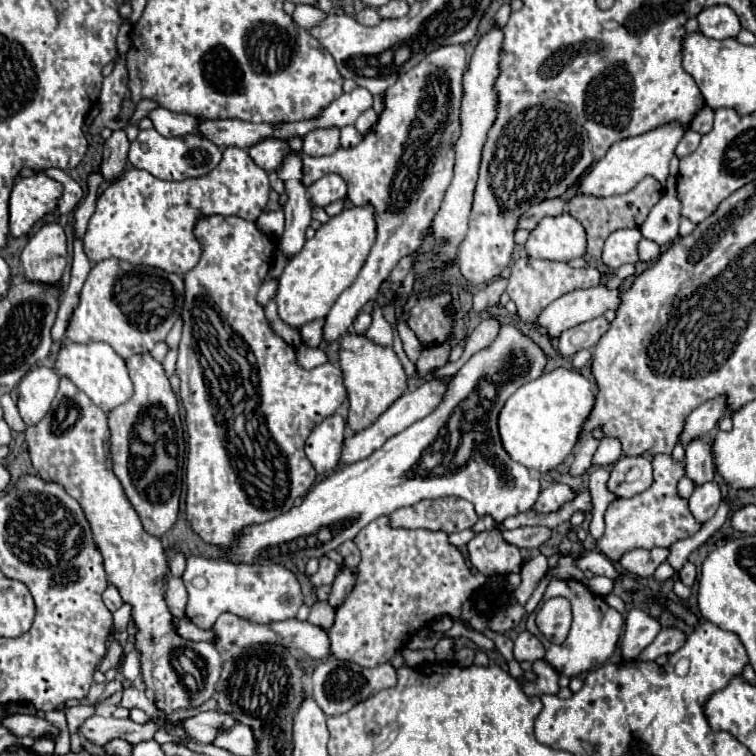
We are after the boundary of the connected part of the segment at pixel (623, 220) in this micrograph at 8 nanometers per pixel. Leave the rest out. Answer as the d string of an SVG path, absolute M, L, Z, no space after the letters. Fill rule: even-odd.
M645 177L635 189L631 189L629 193L623 195L615 195L615 197L595 197L595 195L583 195L583 193L575 193L569 201L567 201L567 211L581 221L581 225L587 231L587 255L599 259L601 251L603 251L603 243L605 239L617 231L617 229L629 229L629 227L639 227L649 211L653 209L653 205L661 199L663 195L663 185L653 179L653 177Z

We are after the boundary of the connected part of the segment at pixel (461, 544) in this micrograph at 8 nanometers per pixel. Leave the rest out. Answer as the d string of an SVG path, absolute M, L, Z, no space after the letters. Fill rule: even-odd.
M465 529L465 531L459 531L459 533L453 533L451 537L449 537L449 541L453 543L453 545L457 545L459 549L465 549L467 547L467 543L475 537L477 533L473 531L473 529Z

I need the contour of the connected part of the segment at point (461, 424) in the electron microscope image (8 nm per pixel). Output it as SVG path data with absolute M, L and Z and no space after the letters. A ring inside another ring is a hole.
M505 323L501 325L501 331L493 345L487 349L475 353L449 381L449 391L443 399L443 403L425 419L413 423L405 431L393 435L391 439L385 441L383 447L373 451L369 457L345 465L341 471L331 473L325 477L321 483L317 483L303 503L299 507L291 507L287 513L277 515L275 519L269 519L259 525L249 525L243 527L241 533L237 535L237 543L231 547L225 547L225 553L219 557L221 561L229 563L245 563L245 565L287 565L289 561L295 559L309 559L309 557L321 557L329 549L337 549L345 539L353 539L365 525L375 521L381 515L389 515L401 507L415 505L423 499L437 499L437 497L461 497L473 503L475 513L479 517L491 515L495 523L503 523L507 517L531 511L539 493L539 477L531 473L527 467L521 463L515 463L509 453L501 445L501 437L497 431L497 417L499 411L503 409L505 401L523 385L529 383L531 379L537 379L543 373L545 367L545 353L539 345L535 345L529 337L525 337L515 325ZM441 427L447 427L449 439L441 437ZM425 453L437 453L439 461L433 465L437 471L425 471L425 465L421 465L421 459ZM319 529L329 529L331 531L331 541L321 543L315 539Z

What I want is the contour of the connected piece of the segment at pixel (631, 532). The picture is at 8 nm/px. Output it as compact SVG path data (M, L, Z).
M655 455L655 459L653 459L653 485L647 491L643 491L643 493L639 493L635 497L615 499L609 505L609 509L605 513L605 535L597 541L601 553L607 555L611 561L619 561L621 555L631 551L631 549L637 549L637 547L643 547L643 549L669 547L671 543L675 543L679 539L695 535L699 531L701 523L695 523L695 517L691 515L687 501L677 495L677 481L681 477L683 477L683 463L675 463L671 459L671 455Z

